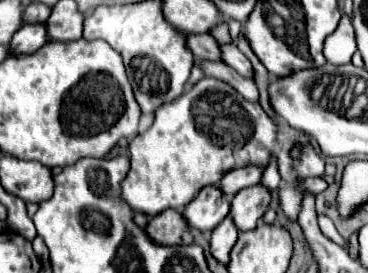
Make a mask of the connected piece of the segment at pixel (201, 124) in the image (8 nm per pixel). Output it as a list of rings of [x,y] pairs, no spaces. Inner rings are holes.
[[[203,78],[177,100],[163,104],[155,112],[153,126],[129,142],[129,152],[131,170],[121,182],[121,198],[129,208],[149,218],[167,208],[181,210],[201,188],[219,184],[227,170],[245,168],[247,164],[267,168],[269,160],[275,158],[281,178],[289,184],[297,176],[301,180],[321,176],[325,168],[323,158],[315,152],[305,132],[297,132],[285,122],[269,118],[259,102],[245,100],[229,84],[215,78]],[[297,146],[301,152],[299,158],[293,158],[291,152]]]

